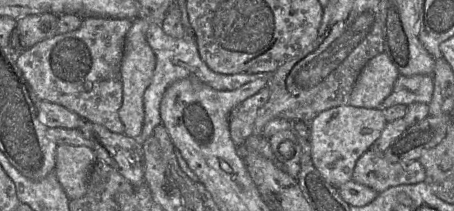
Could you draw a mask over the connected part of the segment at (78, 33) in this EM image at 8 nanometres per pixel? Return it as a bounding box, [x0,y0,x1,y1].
[16,17,131,134]

